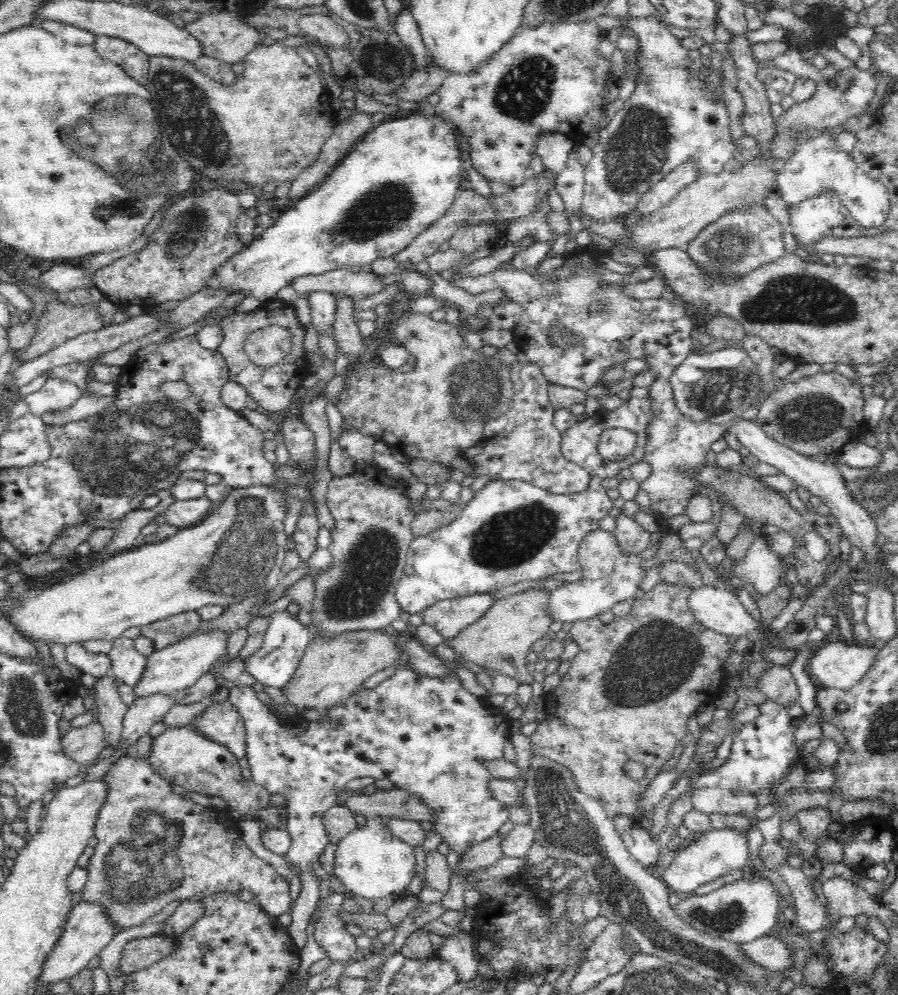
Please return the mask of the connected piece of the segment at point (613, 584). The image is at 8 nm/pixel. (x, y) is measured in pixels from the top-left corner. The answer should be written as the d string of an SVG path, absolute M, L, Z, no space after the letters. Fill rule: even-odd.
M600 528L590 532L580 542L578 556L582 565L580 579L549 592L547 610L552 622L560 622L563 625L589 620L601 613L610 612L610 608L618 602L634 600L640 596L638 586L645 576L640 567L642 558L639 558L638 554L622 553L613 532Z

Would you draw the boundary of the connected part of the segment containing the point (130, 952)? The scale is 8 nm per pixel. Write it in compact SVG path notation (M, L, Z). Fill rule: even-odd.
M164 934L129 940L121 954L119 970L125 975L144 970L164 958L174 948L176 938Z

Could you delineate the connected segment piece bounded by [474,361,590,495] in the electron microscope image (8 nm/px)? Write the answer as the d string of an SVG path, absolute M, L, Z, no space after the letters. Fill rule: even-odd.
M531 361L509 364L514 394L510 408L504 416L484 425L486 446L480 456L474 458L476 476L490 480L519 480L520 484L538 486L554 494L568 495L588 488L590 473L579 464L566 459L560 444L562 435L555 426L556 408L548 399L551 382L543 375L540 365Z

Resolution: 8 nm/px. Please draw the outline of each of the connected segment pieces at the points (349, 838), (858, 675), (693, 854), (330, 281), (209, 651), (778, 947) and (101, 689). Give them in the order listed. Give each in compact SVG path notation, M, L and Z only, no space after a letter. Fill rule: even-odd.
M388 816L368 818L365 826L348 833L336 844L333 854L329 855L334 875L352 896L364 897L374 902L390 895L404 896L408 884L416 874L414 847L390 831L388 819Z
M844 642L821 643L810 660L812 681L819 688L856 687L879 658L874 646L854 646Z
M733 828L712 829L697 835L694 843L682 849L674 857L670 866L664 869L662 882L670 894L685 897L692 895L698 886L708 884L725 874L742 868L748 858L748 839L746 834Z
M342 268L318 274L318 276L300 276L292 281L292 289L298 296L312 292L328 292L336 295L352 297L352 301L368 298L380 293L385 285L370 272L354 272L350 268Z
M216 632L191 635L189 638L176 642L160 651L155 651L147 658L146 671L142 680L134 687L136 697L154 696L154 694L171 694L193 686L202 674L206 674L213 665L227 654L229 634Z
M776 933L761 936L749 943L739 943L739 948L753 964L770 971L782 971L784 975L796 967L792 950Z
M109 675L98 680L92 688L97 693L96 705L99 708L97 721L104 727L107 746L116 749L122 736L122 724L128 706L118 694L117 682Z

